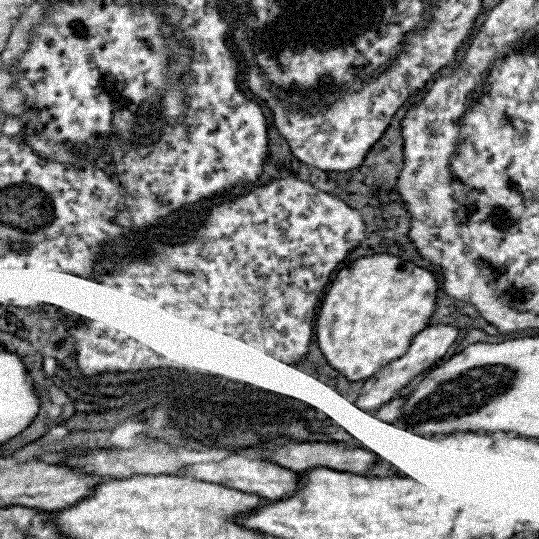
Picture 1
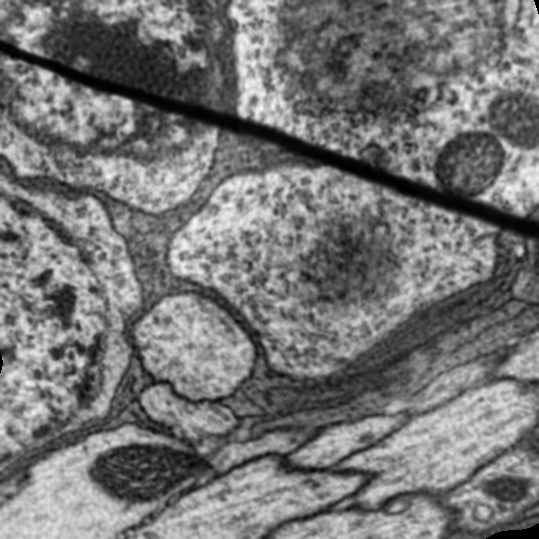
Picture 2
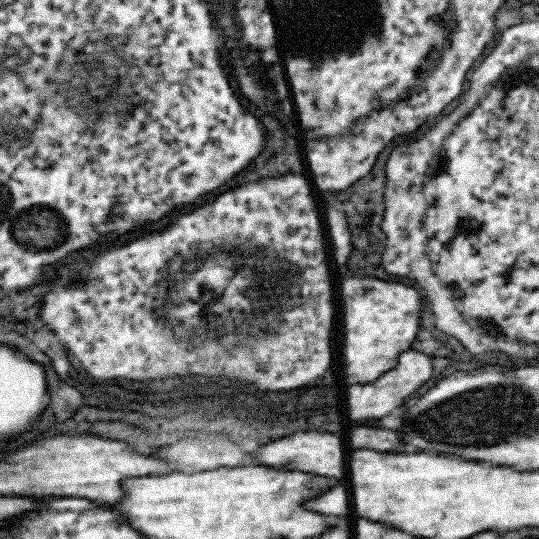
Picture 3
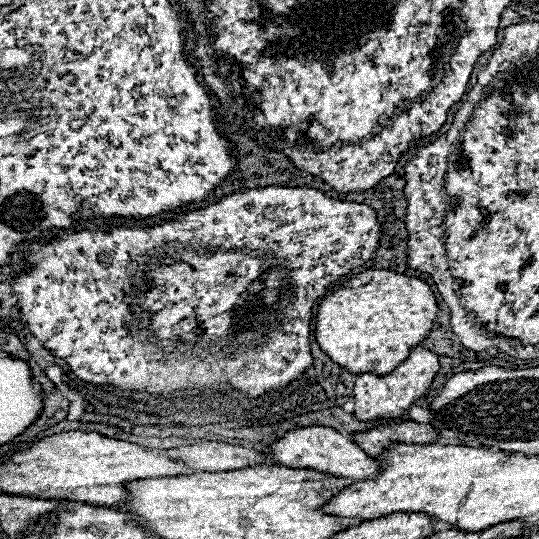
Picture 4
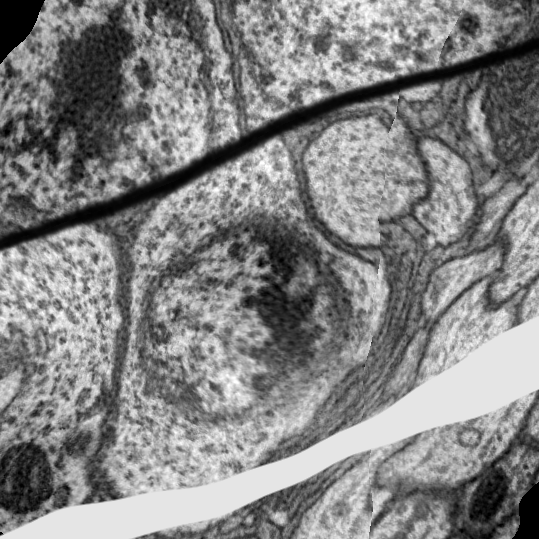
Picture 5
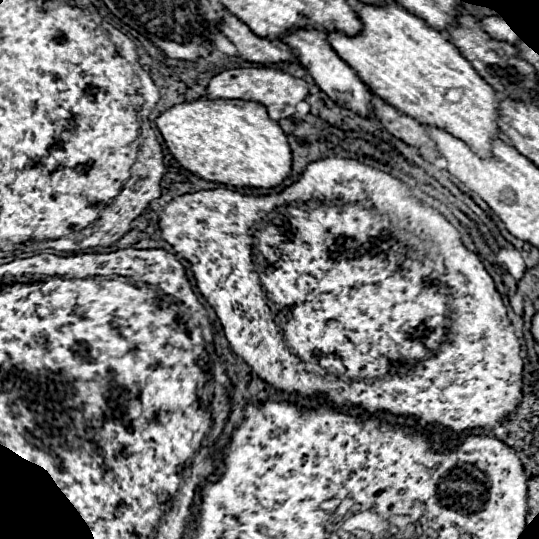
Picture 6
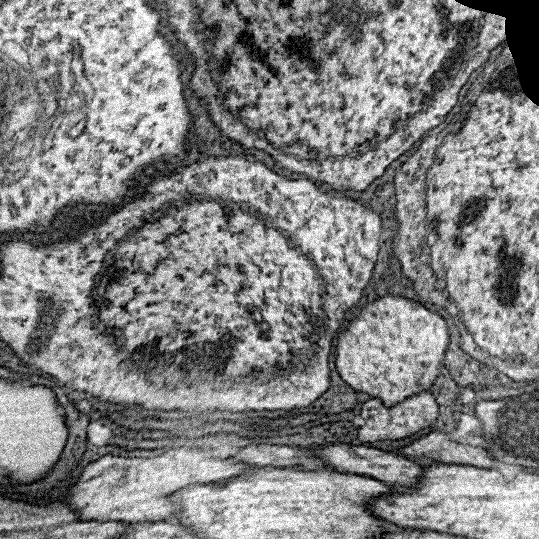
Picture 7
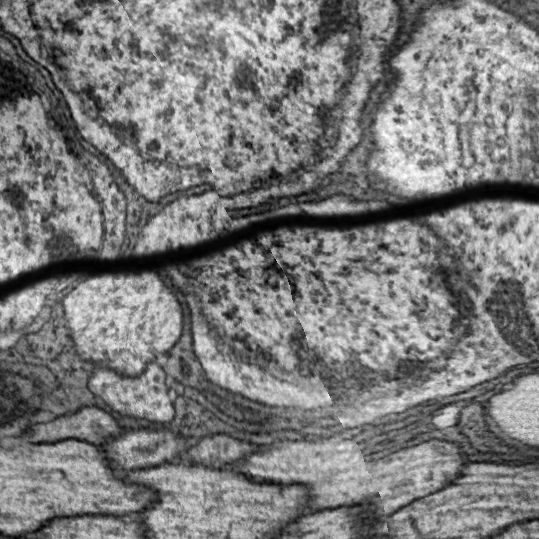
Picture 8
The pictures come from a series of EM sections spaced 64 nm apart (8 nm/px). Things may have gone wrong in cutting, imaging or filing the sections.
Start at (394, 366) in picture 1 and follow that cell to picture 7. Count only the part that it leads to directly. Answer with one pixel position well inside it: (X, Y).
(384, 423)

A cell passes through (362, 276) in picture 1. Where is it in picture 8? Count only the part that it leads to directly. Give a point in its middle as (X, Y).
(126, 314)

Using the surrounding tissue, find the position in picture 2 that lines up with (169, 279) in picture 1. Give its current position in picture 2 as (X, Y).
(395, 233)

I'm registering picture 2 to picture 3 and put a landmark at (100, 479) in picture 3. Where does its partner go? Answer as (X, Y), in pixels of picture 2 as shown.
(527, 373)

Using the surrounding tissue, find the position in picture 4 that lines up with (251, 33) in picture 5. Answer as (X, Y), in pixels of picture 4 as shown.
(481, 128)

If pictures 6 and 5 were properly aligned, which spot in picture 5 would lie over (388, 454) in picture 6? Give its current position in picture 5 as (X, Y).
(75, 393)

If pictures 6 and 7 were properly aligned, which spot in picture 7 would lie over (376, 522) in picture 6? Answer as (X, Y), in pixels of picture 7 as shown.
(18, 144)

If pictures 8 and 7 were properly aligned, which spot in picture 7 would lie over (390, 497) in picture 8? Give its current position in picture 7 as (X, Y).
(135, 508)

